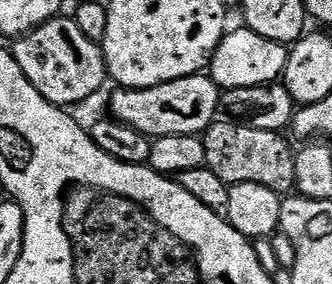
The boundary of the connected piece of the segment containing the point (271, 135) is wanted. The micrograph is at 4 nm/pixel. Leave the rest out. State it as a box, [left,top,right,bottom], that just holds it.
[202,121,296,196]

